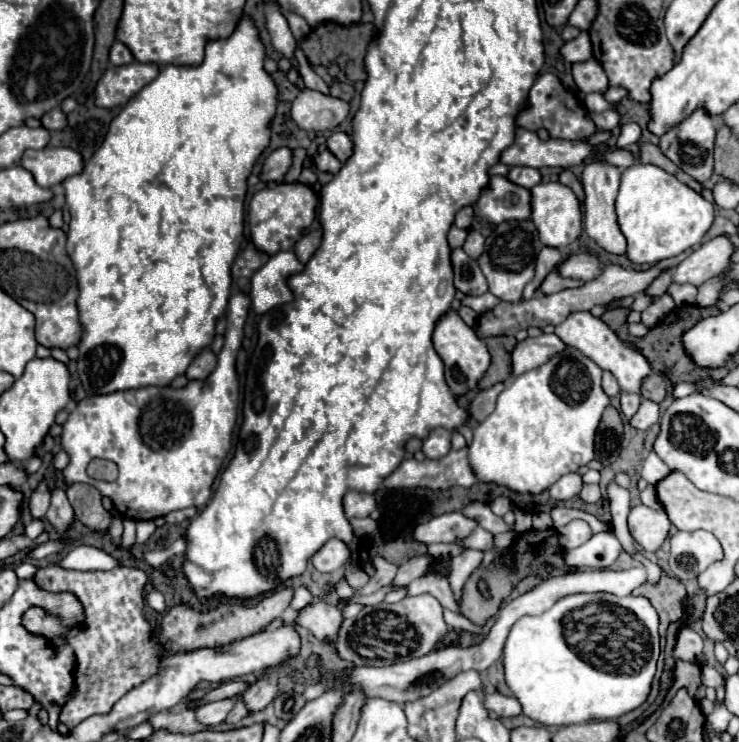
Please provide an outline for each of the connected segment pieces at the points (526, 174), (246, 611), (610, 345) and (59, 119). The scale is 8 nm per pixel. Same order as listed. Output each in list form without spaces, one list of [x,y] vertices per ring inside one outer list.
[[[517,165],[517,167],[511,167],[509,179],[513,183],[521,185],[521,187],[531,189],[531,187],[535,187],[535,185],[541,183],[541,171],[535,169],[535,167],[521,167],[521,165]]]
[[[285,587],[285,589],[279,589],[275,593],[265,595],[259,601],[259,605],[239,605],[239,603],[225,605],[223,603],[209,613],[199,613],[199,611],[193,611],[185,605],[175,605],[163,617],[163,621],[159,625],[157,641],[165,653],[185,653],[185,651],[197,651],[203,647],[223,647],[223,645],[229,645],[233,641],[251,637],[259,631],[265,631],[265,627],[289,607],[291,597],[293,597],[293,589]]]
[[[589,311],[571,313],[561,325],[555,327],[555,335],[559,335],[569,347],[579,349],[583,355],[593,359],[601,369],[611,371],[623,393],[637,393],[639,395],[643,379],[653,373],[653,367],[639,351],[633,351],[623,341],[619,341],[619,337],[601,319],[593,317]]]
[[[57,107],[53,111],[49,111],[47,115],[43,115],[41,119],[43,127],[49,131],[59,131],[59,129],[67,129],[67,115]]]

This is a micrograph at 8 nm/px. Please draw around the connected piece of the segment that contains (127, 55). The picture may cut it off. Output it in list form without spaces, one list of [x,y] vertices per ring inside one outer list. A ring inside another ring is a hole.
[[[115,41],[113,47],[111,47],[111,53],[109,53],[109,61],[113,65],[127,65],[127,63],[135,61],[135,57],[133,57],[133,53],[121,41]]]

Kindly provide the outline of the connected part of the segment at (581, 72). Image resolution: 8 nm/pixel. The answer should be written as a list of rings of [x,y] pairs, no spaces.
[[[595,59],[573,65],[573,79],[575,79],[579,91],[585,95],[587,93],[603,95],[609,89],[609,79],[607,79],[603,67],[599,67],[599,63],[595,63]]]

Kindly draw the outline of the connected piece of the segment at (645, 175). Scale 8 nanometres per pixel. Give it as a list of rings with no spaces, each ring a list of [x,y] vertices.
[[[635,163],[621,173],[615,207],[621,231],[627,239],[627,257],[639,265],[655,265],[699,245],[715,217],[713,205],[705,201],[703,195],[661,167],[645,163]]]

